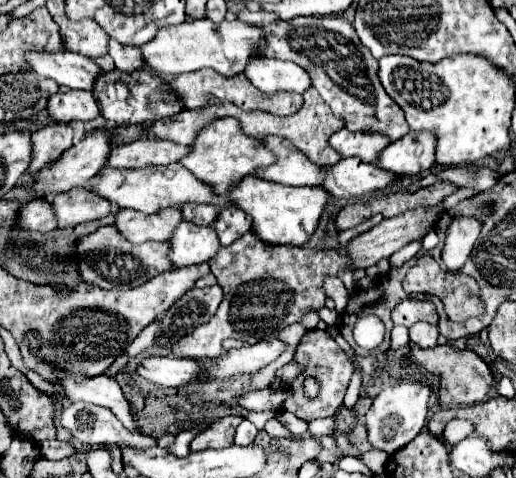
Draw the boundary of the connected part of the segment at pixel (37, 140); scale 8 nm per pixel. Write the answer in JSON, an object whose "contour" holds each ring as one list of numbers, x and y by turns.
{"contour":[[52,122,36,132,32,132,32,162,30,170,22,174,18,180,18,186,26,186,30,178,34,178,34,170,42,170,42,166,48,166,50,162,56,162,64,150,72,146,74,130,70,124]]}

